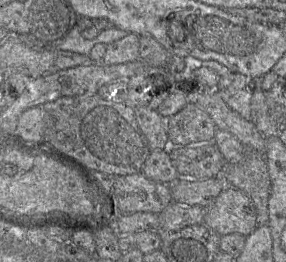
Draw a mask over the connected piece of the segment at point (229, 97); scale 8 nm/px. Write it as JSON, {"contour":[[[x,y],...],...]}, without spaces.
{"contour":[[[192,56],[184,59],[190,63],[190,67],[204,66],[214,70],[218,75],[216,92],[232,110],[244,119],[250,120],[250,101],[253,90],[249,89],[248,83],[254,81],[253,78],[234,73],[215,60],[200,60]]]}

